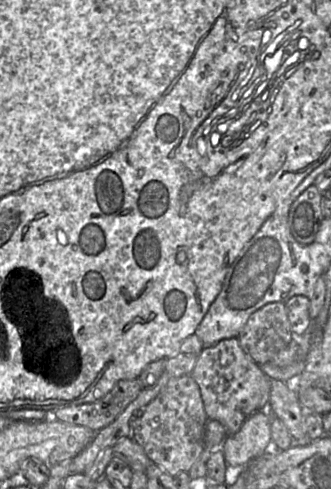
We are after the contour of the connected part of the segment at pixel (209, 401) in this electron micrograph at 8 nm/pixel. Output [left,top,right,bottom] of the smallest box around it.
[191,338,271,435]

